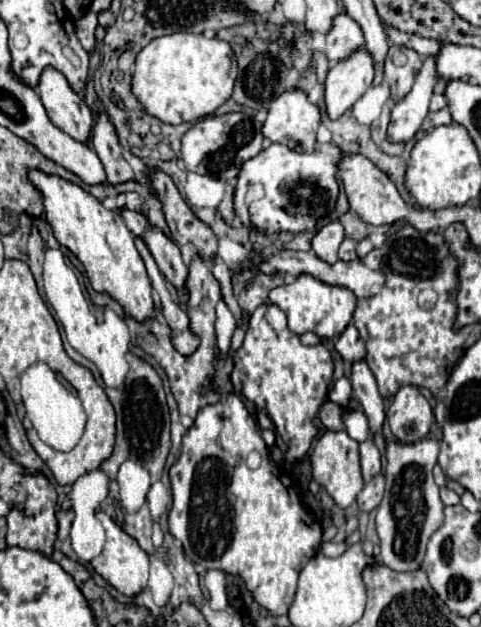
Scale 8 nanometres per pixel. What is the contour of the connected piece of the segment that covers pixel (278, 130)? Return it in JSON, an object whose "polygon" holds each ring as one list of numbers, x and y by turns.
{"polygon":[[288,90,278,96,262,126,264,138,284,144,284,140,304,152,312,152,316,144,316,130,320,126,320,110,310,104,302,90]]}

